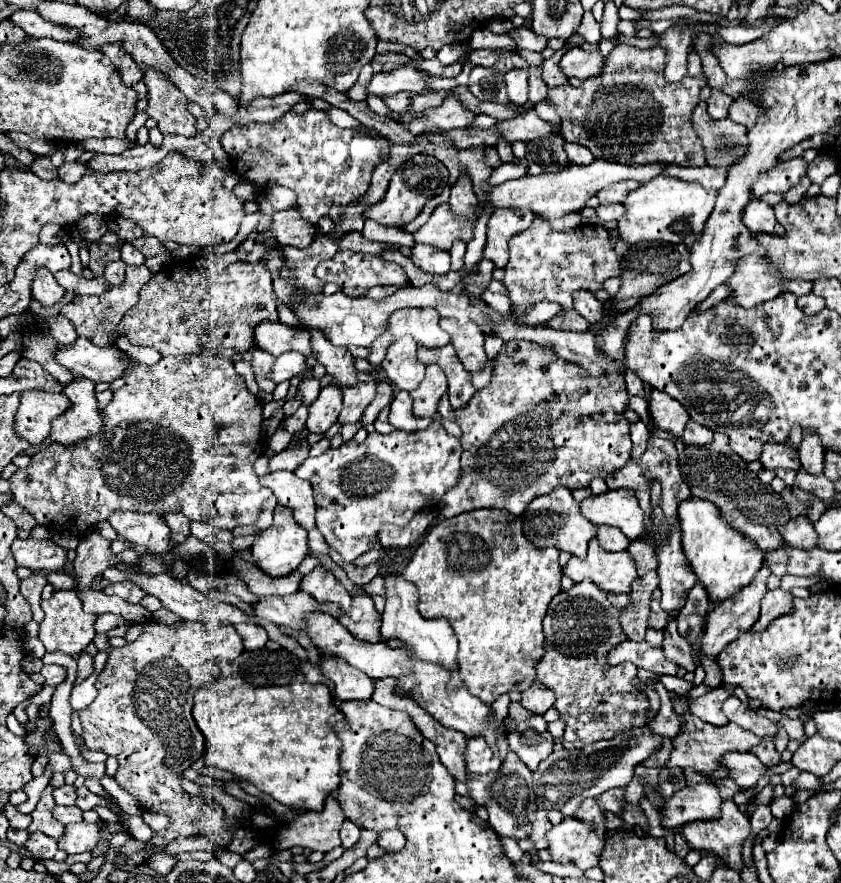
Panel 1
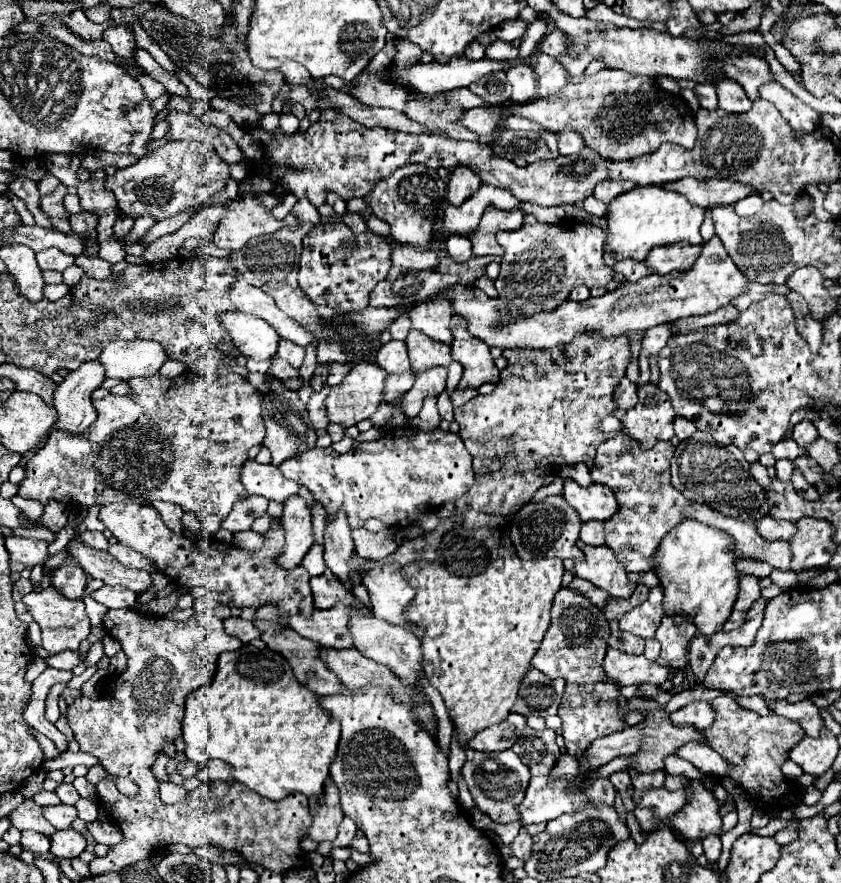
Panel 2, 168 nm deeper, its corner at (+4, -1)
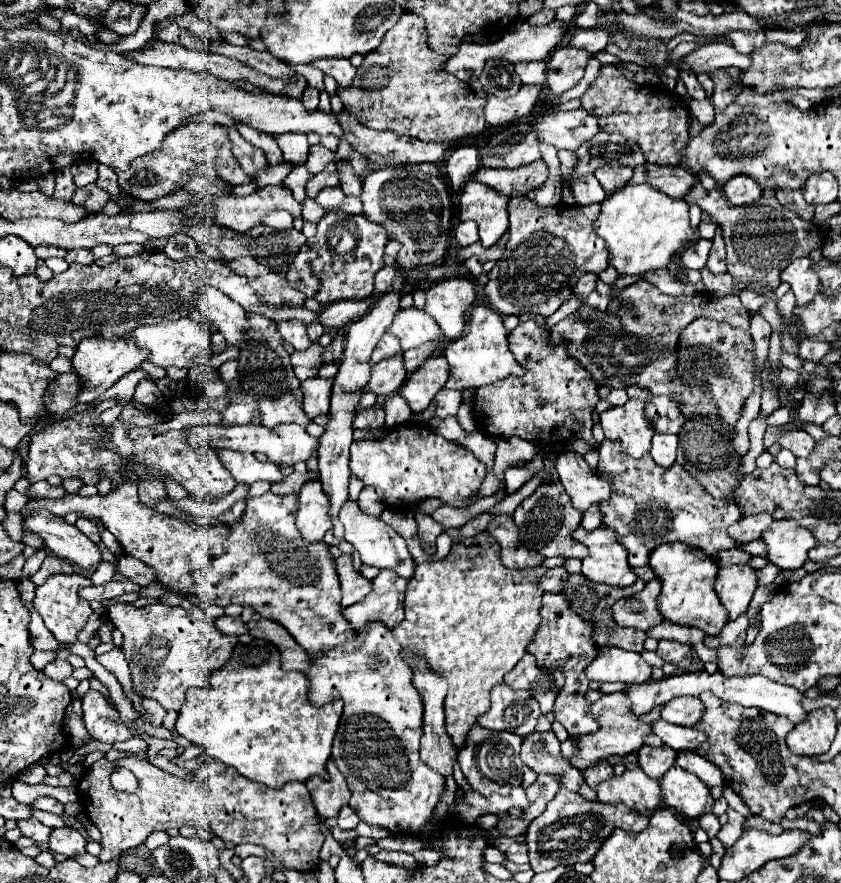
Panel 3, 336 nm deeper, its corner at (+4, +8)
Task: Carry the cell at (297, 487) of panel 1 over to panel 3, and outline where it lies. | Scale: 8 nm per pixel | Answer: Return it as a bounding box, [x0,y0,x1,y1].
[219,450,283,484]

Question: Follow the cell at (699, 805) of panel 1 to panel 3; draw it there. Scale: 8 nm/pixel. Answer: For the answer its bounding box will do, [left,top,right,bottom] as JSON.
[597,768,663,816]

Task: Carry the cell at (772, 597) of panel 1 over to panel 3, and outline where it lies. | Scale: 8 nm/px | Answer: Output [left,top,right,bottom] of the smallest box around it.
[703,614,749,648]

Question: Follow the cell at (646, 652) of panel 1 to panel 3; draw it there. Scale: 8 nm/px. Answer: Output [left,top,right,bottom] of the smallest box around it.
[585,648,651,684]

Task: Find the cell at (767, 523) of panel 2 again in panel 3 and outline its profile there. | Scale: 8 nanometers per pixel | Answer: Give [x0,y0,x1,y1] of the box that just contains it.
[729,514,773,544]

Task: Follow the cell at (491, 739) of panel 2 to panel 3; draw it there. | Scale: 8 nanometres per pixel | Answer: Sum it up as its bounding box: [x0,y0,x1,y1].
[477,684,539,736]

